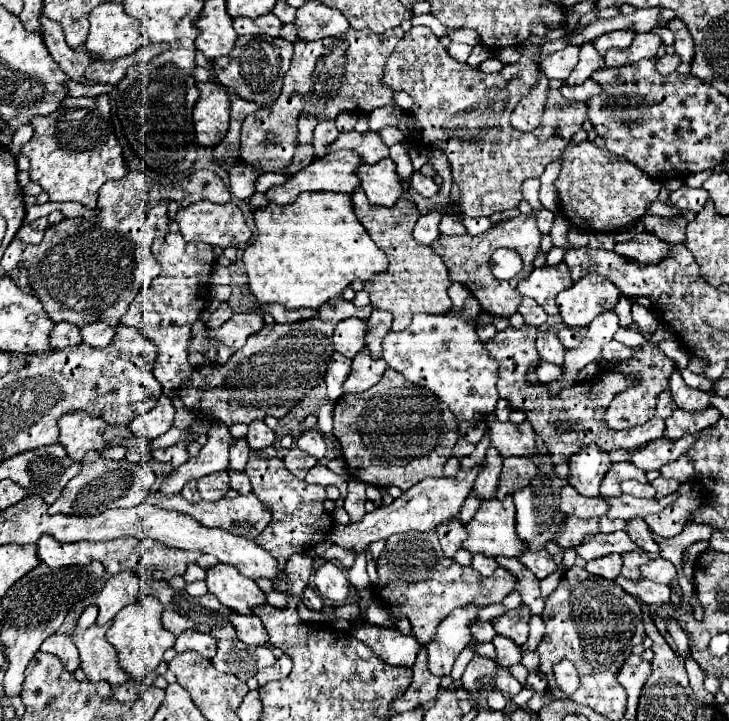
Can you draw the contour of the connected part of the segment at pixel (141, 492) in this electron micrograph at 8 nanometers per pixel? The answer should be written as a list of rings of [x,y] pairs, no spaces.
[[[89,450],[81,464],[83,470],[63,488],[61,496],[49,506],[49,514],[95,516],[109,508],[133,508],[145,500],[155,484],[155,472],[145,462],[111,460],[103,458],[99,452]]]

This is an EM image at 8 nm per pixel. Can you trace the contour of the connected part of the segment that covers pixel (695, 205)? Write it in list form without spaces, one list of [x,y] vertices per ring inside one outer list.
[[[681,186],[679,190],[675,190],[669,196],[669,202],[681,210],[691,210],[691,212],[699,212],[705,202],[707,202],[709,194],[703,188],[691,188],[691,186]]]

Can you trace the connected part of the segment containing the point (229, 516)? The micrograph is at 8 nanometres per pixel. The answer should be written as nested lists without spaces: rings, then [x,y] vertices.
[[[157,490],[157,492],[153,492],[151,496],[155,498],[155,502],[157,502],[159,508],[177,510],[177,512],[181,512],[181,514],[187,514],[187,516],[195,518],[199,524],[203,524],[203,526],[207,526],[207,528],[223,528],[223,530],[227,530],[227,532],[231,532],[231,534],[237,534],[237,536],[243,536],[243,538],[249,538],[249,540],[253,540],[257,534],[261,534],[263,528],[265,528],[265,526],[269,524],[269,520],[271,520],[269,510],[267,510],[253,494],[249,494],[249,496],[237,496],[237,498],[233,498],[233,500],[223,498],[223,500],[217,500],[217,502],[205,502],[205,500],[201,500],[201,502],[195,502],[195,504],[187,502],[181,494],[167,496],[167,494],[163,494],[163,492]]]

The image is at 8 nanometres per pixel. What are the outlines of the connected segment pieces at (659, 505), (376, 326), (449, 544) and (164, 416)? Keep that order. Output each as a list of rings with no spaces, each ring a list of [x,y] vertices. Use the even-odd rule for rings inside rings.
[[[671,492],[663,498],[651,498],[651,500],[637,500],[633,496],[619,496],[619,498],[609,498],[609,518],[621,518],[621,520],[629,520],[629,518],[645,518],[647,514],[657,514],[663,512],[669,504],[673,504],[679,498],[679,492]]]
[[[375,310],[367,320],[367,336],[365,336],[365,346],[371,350],[373,358],[381,358],[381,342],[389,330],[391,330],[391,314]]]
[[[453,520],[453,524],[447,524],[445,528],[437,528],[437,534],[439,534],[439,540],[441,540],[441,546],[443,546],[443,552],[451,558],[457,548],[463,544],[463,540],[467,538],[467,530],[459,524],[459,520]]]
[[[161,396],[161,400],[157,402],[157,406],[141,416],[137,416],[131,424],[129,424],[129,430],[133,432],[135,438],[149,438],[149,440],[155,440],[159,438],[161,434],[165,434],[169,428],[171,428],[171,422],[173,422],[173,404],[171,404],[171,398],[167,396]]]

